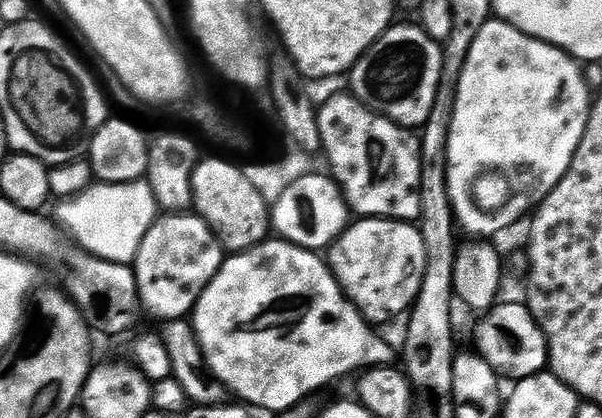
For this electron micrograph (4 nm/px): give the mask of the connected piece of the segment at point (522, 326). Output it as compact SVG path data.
M498 303L483 317L486 318L474 329L476 352L498 372L499 378L521 379L547 368L546 336L525 304Z

